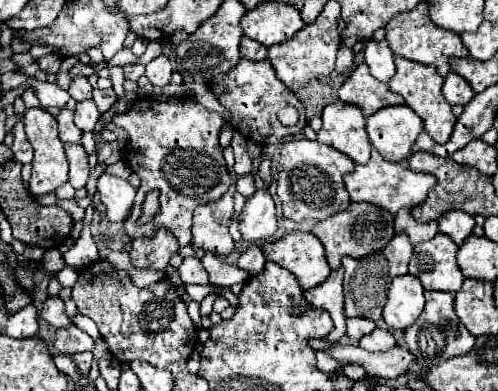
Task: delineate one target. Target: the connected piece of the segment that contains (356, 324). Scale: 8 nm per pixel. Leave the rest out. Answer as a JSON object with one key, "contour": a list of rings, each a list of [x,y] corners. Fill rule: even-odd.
{"contour":[[[347,319],[347,335],[353,343],[359,343],[359,339],[375,329],[375,323],[369,319]]]}

